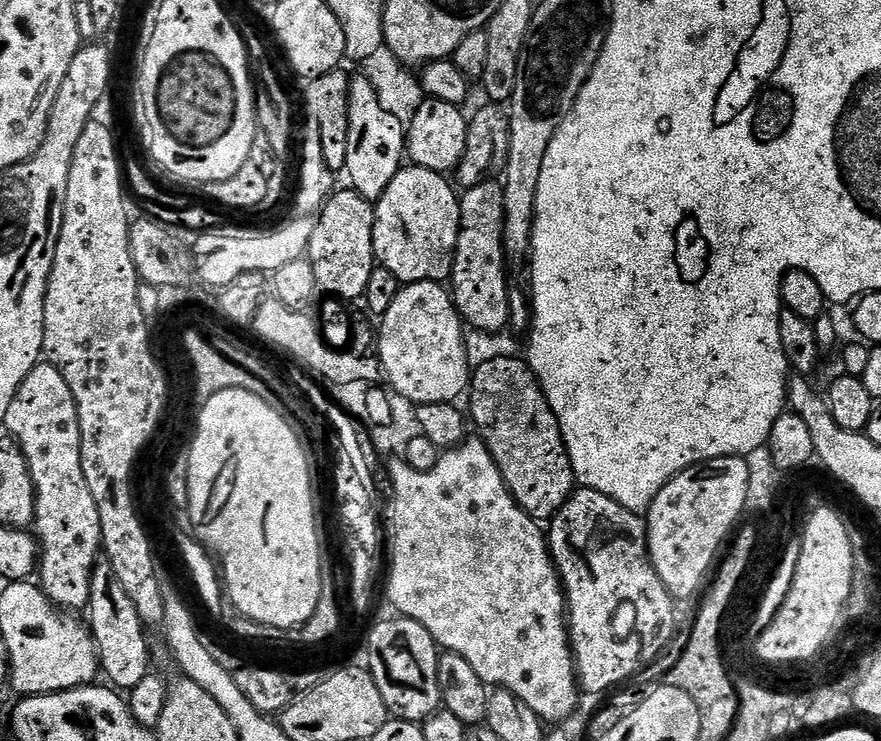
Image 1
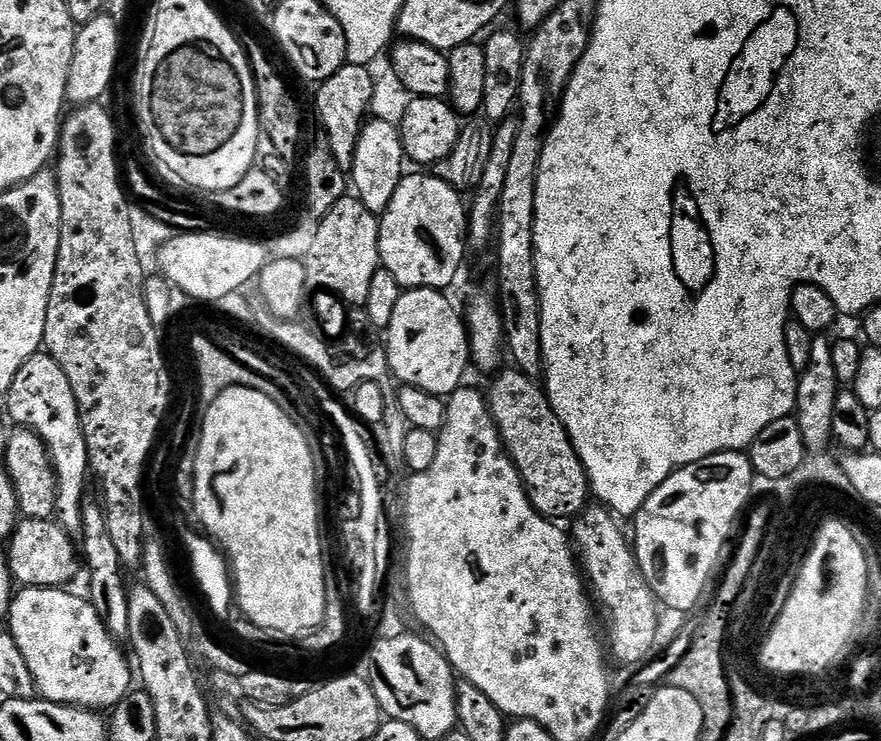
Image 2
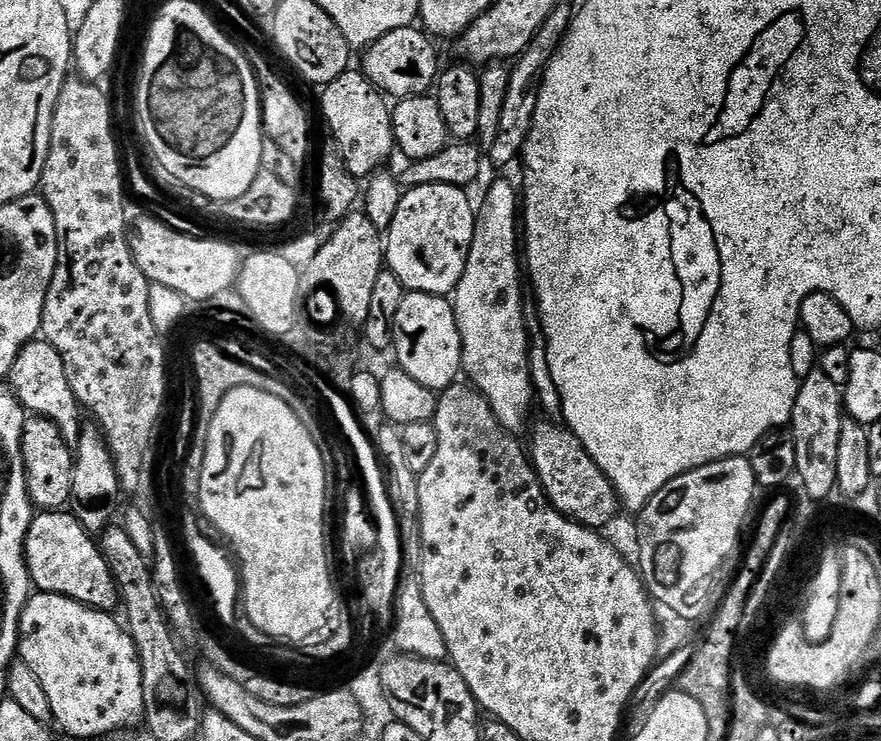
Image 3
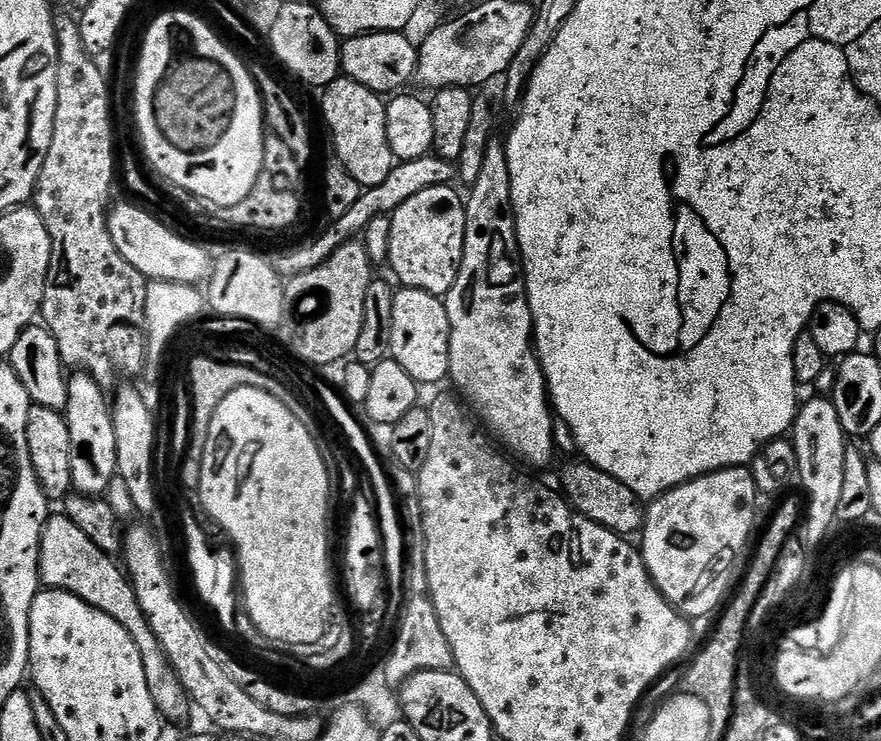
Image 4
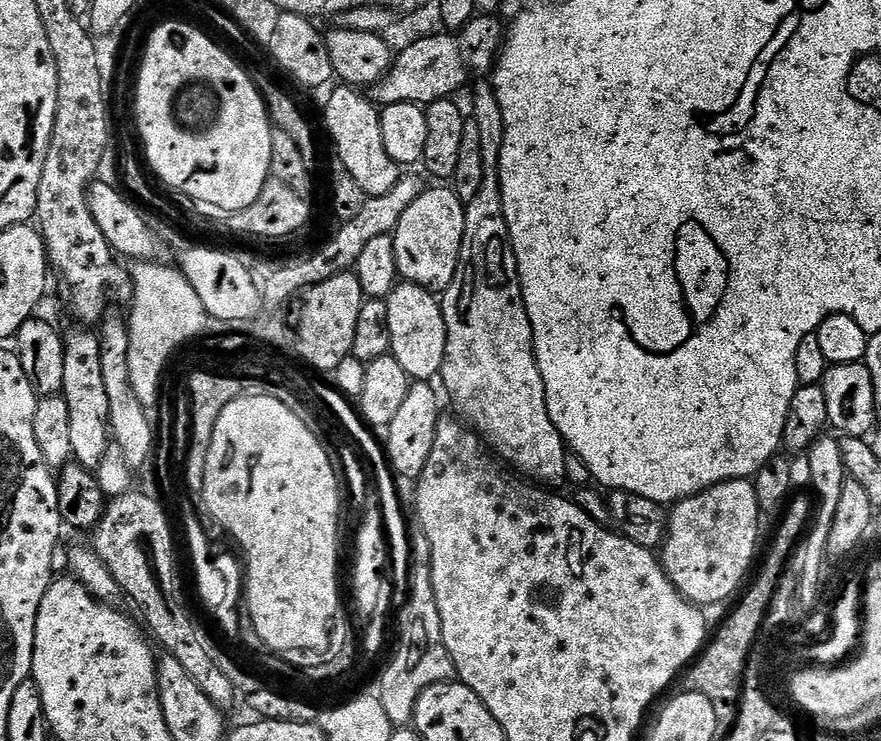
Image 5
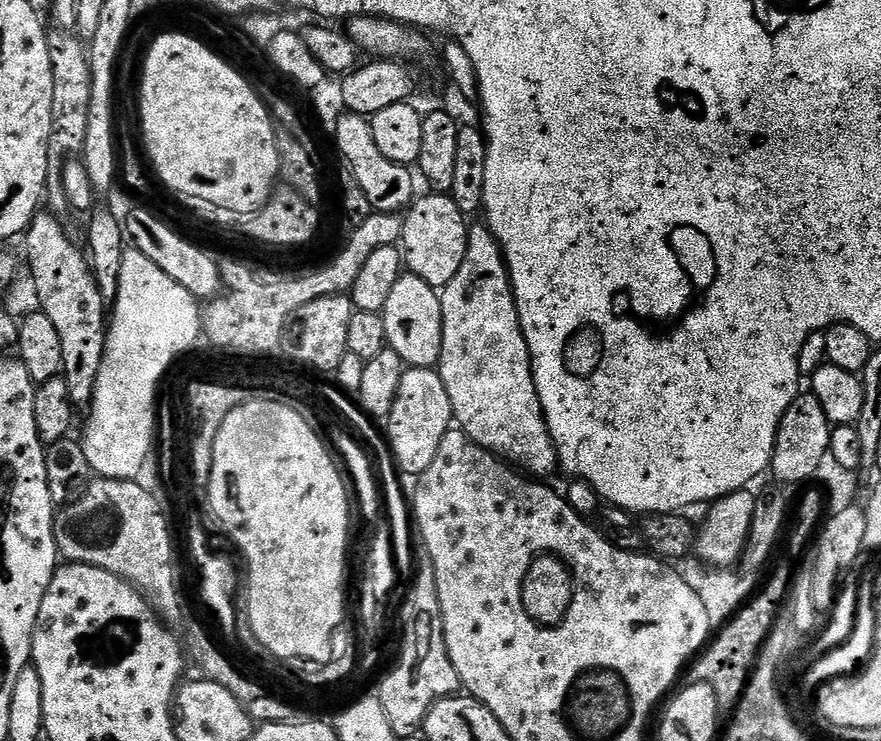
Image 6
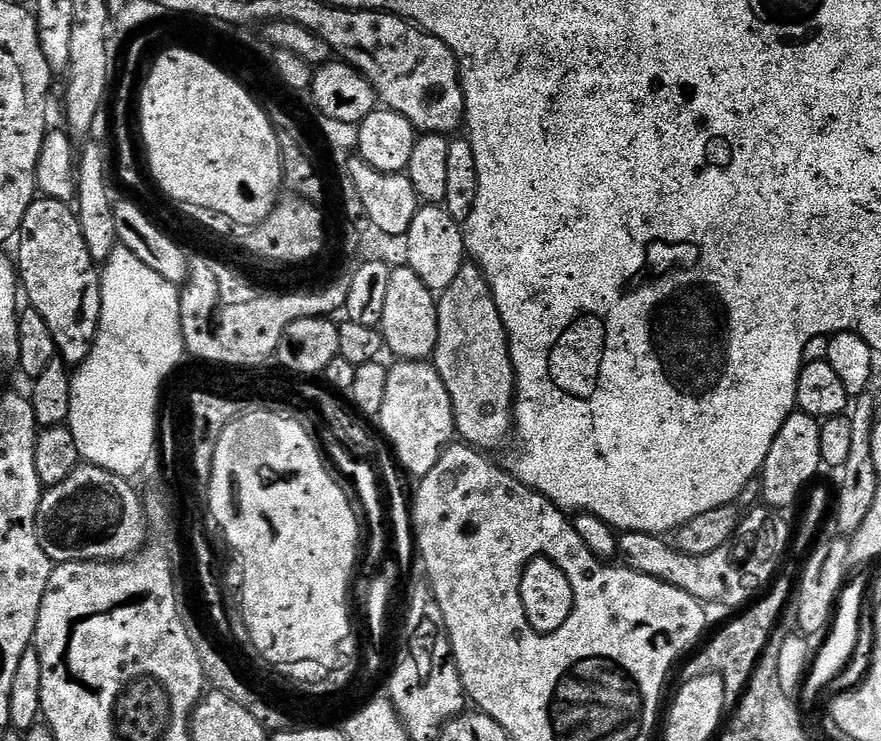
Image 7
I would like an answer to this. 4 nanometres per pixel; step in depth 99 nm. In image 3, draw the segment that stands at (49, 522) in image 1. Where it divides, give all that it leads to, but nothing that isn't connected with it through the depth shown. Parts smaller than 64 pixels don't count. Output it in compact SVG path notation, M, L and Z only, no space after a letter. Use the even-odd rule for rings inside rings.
M43 338L29 342L18 354L18 358L14 358L10 388L16 393L16 399L24 407L25 413L54 422L54 426L62 430L69 442L80 437L82 405L74 398L70 382L66 382L66 366L62 366L62 354L58 354L58 350L54 350L54 346L47 344Z

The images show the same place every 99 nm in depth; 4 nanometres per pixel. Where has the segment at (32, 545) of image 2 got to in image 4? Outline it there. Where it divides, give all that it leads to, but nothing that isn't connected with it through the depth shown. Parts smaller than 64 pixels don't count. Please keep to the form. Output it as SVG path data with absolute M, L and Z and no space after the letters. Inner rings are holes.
M63 514L49 515L48 525L40 539L40 579L45 589L69 592L82 598L82 602L102 610L102 614L110 614L110 618L114 618L114 622L134 638L134 646L138 646L138 654L142 654L146 686L150 686L150 698L154 698L154 706L158 706L161 717L165 721L187 718L190 709L188 692L172 669L158 638L154 638L154 630L150 630L150 622L146 614L142 614L142 606L138 606L138 594L134 594L127 571L113 557L98 550L98 546L86 538L85 532L78 530L78 526Z

